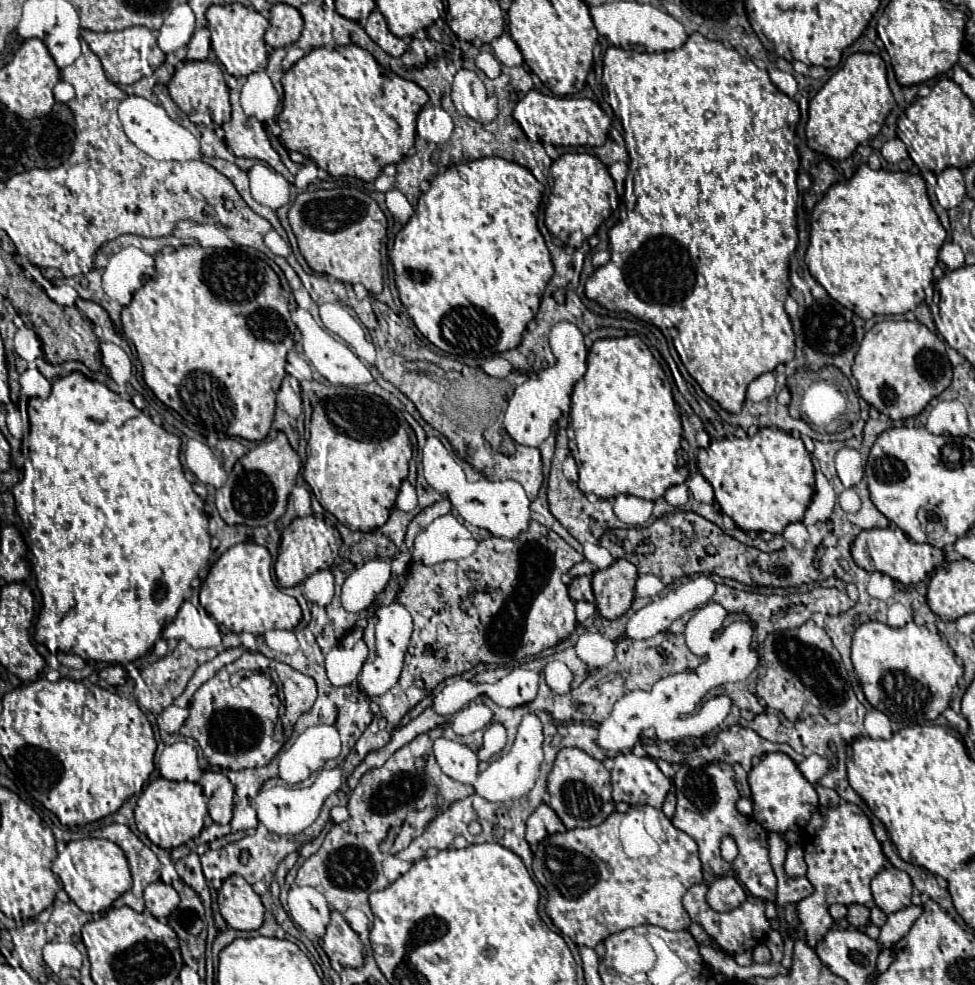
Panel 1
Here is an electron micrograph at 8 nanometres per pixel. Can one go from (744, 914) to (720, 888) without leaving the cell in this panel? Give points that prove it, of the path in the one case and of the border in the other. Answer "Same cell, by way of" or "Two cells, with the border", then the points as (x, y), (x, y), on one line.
Two cells, with the border (707, 884), (706, 902), (716, 912), (724, 913), (734, 910), (734, 908), (737, 908), (746, 901), (748, 894)

